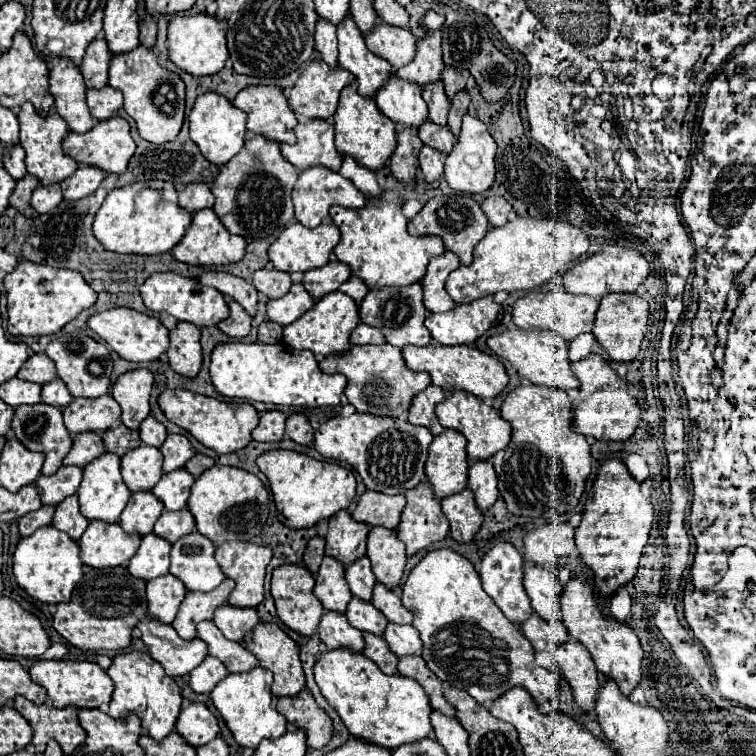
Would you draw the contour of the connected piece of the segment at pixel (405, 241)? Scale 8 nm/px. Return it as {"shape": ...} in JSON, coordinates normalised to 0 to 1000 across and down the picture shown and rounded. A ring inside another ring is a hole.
{"shape":[[[508,259],[497,265],[500,270],[487,262],[481,275],[437,275],[437,288],[452,310],[447,325],[442,328],[444,341],[450,347],[458,347],[466,354],[466,362],[479,368],[487,381],[537,378],[558,370],[566,344],[587,333],[585,317],[579,312],[542,312],[537,304],[540,288],[532,280],[532,270],[511,265]]]}

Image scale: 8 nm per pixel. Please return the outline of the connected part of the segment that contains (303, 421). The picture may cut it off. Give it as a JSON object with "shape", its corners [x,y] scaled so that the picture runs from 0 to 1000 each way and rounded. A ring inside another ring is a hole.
{"shape":[[[389,545],[378,556],[378,577],[394,587],[410,587],[415,579],[415,569],[410,556],[399,545]]]}

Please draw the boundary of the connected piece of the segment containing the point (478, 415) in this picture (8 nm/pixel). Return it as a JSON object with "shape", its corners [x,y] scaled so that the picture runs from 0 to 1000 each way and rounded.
{"shape":[[[595,519],[590,529],[577,534],[577,550],[587,566],[603,566],[616,577],[616,598],[622,608],[646,608],[675,585],[677,561],[672,561],[648,534],[630,529],[630,524],[622,524],[622,519]]]}

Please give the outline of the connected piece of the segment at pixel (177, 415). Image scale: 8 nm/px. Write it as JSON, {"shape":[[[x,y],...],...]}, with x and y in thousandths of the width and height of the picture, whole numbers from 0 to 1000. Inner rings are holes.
{"shape":[[[217,516],[209,526],[209,534],[225,558],[249,569],[262,585],[267,585],[272,593],[280,593],[286,601],[302,601],[323,593],[333,582],[333,569],[341,563],[341,545],[328,532],[304,534],[280,524],[257,521],[251,516]]]}

